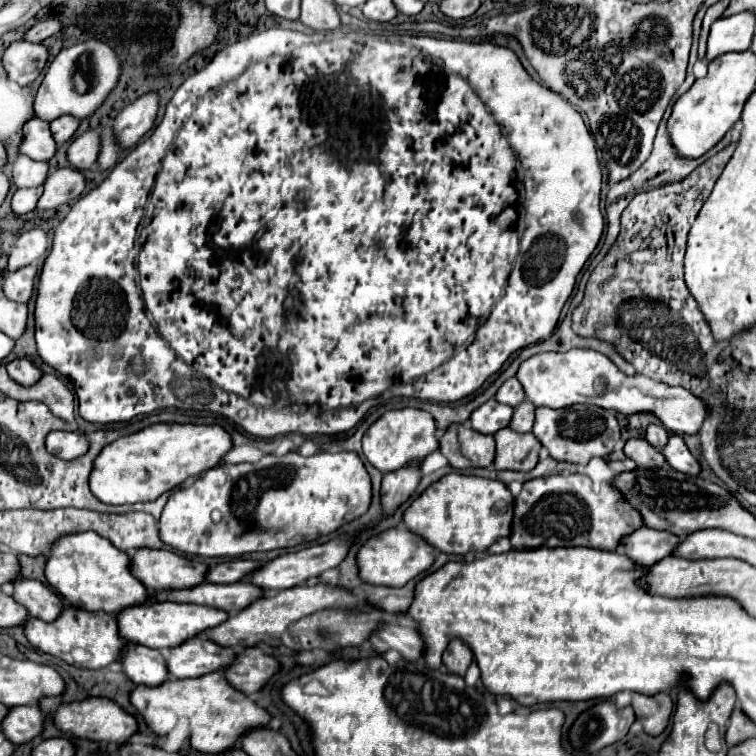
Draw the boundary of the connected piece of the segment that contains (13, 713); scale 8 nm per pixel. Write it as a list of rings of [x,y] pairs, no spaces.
[[[17,706],[9,708],[7,716],[1,722],[1,732],[13,744],[25,744],[39,736],[43,730],[43,716],[37,706]]]

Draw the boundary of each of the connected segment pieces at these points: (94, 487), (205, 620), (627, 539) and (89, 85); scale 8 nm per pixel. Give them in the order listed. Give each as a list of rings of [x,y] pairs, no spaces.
[[[151,424],[139,432],[117,438],[107,444],[93,460],[93,470],[89,474],[89,486],[95,498],[103,504],[137,504],[157,500],[163,492],[181,486],[189,476],[199,476],[209,468],[217,466],[227,452],[233,448],[231,434],[219,424]]]
[[[149,602],[125,608],[115,614],[119,622],[119,634],[123,640],[133,644],[143,644],[147,648],[171,648],[179,646],[187,638],[193,638],[201,634],[207,628],[219,626],[223,620],[227,620],[227,614],[223,610],[197,606],[197,604],[179,604],[179,602]]]
[[[641,526],[629,536],[623,536],[619,542],[619,552],[629,556],[633,562],[639,564],[655,564],[661,558],[669,556],[671,550],[679,544],[679,536],[667,534],[663,530],[653,530],[647,526]]]
[[[87,40],[71,48],[65,48],[49,64],[47,74],[37,90],[35,104],[33,104],[35,116],[47,122],[63,114],[71,114],[75,118],[87,118],[101,106],[101,102],[113,90],[119,74],[121,74],[119,60],[115,52],[103,42]]]

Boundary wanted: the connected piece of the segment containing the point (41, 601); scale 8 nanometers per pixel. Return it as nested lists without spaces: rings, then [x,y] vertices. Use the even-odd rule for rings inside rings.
[[[17,578],[11,584],[15,602],[25,606],[29,616],[41,618],[45,622],[51,622],[59,616],[63,600],[59,600],[57,592],[53,592],[49,586],[45,586],[39,580],[27,580],[27,578]]]

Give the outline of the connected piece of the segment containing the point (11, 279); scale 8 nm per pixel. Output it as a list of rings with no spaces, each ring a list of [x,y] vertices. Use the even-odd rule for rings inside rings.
[[[33,264],[31,266],[25,266],[25,268],[17,270],[17,272],[11,272],[5,278],[5,284],[3,284],[5,296],[9,300],[15,300],[15,302],[25,304],[31,298],[35,274],[37,274],[37,266],[33,266]]]

